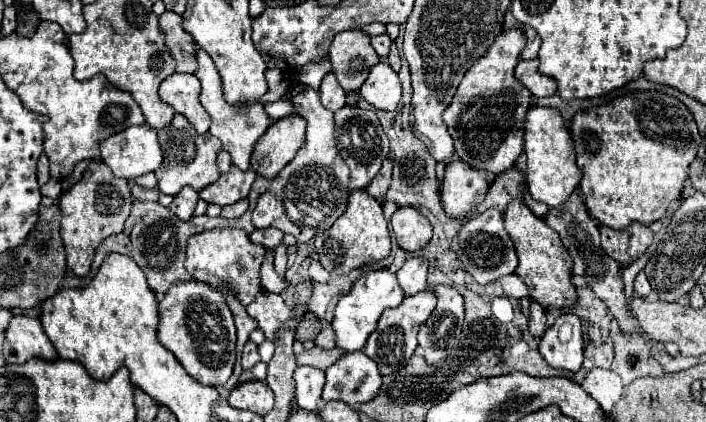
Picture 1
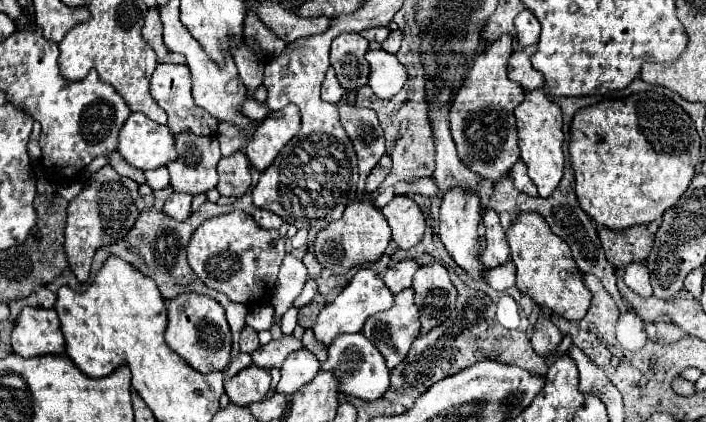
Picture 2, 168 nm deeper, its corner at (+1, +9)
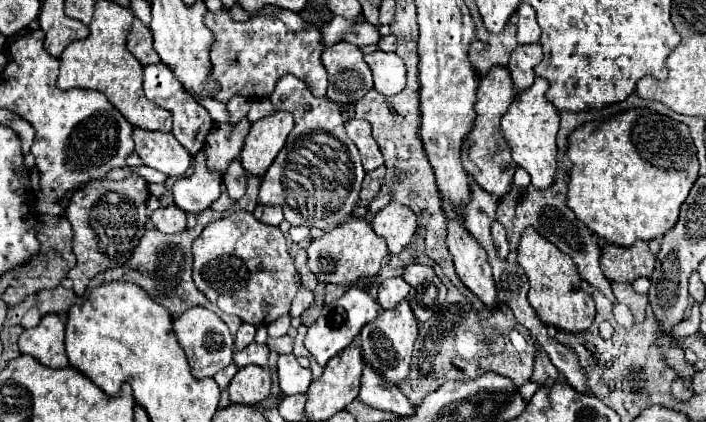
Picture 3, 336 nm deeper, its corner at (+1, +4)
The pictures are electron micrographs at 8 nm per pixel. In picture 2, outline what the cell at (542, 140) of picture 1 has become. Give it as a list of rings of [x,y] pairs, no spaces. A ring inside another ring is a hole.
[[[537,87],[533,91],[525,91],[525,99],[515,107],[513,111],[517,121],[517,137],[519,137],[519,151],[521,159],[527,165],[529,177],[537,185],[537,191],[541,197],[549,197],[553,189],[559,185],[563,177],[563,113],[557,103],[553,103],[543,87]]]

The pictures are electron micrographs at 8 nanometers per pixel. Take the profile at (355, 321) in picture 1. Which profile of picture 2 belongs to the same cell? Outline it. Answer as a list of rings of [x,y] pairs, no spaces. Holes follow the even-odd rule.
[[[363,267],[363,269],[359,269],[359,271],[353,275],[351,283],[335,297],[335,301],[331,301],[329,305],[325,305],[325,307],[321,309],[321,313],[319,313],[319,317],[317,317],[315,325],[313,325],[315,339],[317,339],[321,345],[329,347],[337,335],[341,335],[341,333],[359,333],[359,331],[363,329],[363,323],[365,323],[371,315],[375,315],[375,313],[379,313],[379,311],[385,311],[385,309],[389,309],[391,305],[393,305],[393,295],[391,295],[391,291],[385,287],[385,283],[381,281],[381,277],[375,275],[371,269],[365,269],[365,267]]]

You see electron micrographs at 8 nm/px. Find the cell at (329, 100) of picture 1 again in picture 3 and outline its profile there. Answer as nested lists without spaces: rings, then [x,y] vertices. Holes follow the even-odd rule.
[[[225,8],[219,14],[207,12],[207,26],[217,38],[211,54],[213,78],[221,82],[221,94],[217,94],[217,100],[227,104],[235,94],[267,98],[273,92],[277,78],[287,72],[295,76],[299,76],[299,72],[307,72],[305,82],[311,92],[315,96],[327,94],[327,70],[321,64],[321,32],[315,26],[291,32],[277,18],[251,18],[243,24],[235,24],[229,20]]]

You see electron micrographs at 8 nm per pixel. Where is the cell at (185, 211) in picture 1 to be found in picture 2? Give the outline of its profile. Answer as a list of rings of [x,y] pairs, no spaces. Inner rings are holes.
[[[171,193],[163,205],[163,213],[177,221],[185,221],[191,215],[191,199],[189,193]]]

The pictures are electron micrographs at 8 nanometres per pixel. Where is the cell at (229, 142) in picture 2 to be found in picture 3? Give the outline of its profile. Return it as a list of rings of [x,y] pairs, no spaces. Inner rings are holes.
[[[241,118],[237,124],[215,124],[215,128],[209,132],[209,138],[205,140],[209,168],[215,168],[223,174],[231,160],[239,158],[249,130],[251,122],[247,118]]]

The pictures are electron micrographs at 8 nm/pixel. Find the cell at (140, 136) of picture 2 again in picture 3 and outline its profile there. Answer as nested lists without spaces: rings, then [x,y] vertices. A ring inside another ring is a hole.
[[[135,126],[133,142],[135,154],[143,160],[143,164],[167,176],[183,176],[191,166],[191,154],[171,132],[153,132]]]

